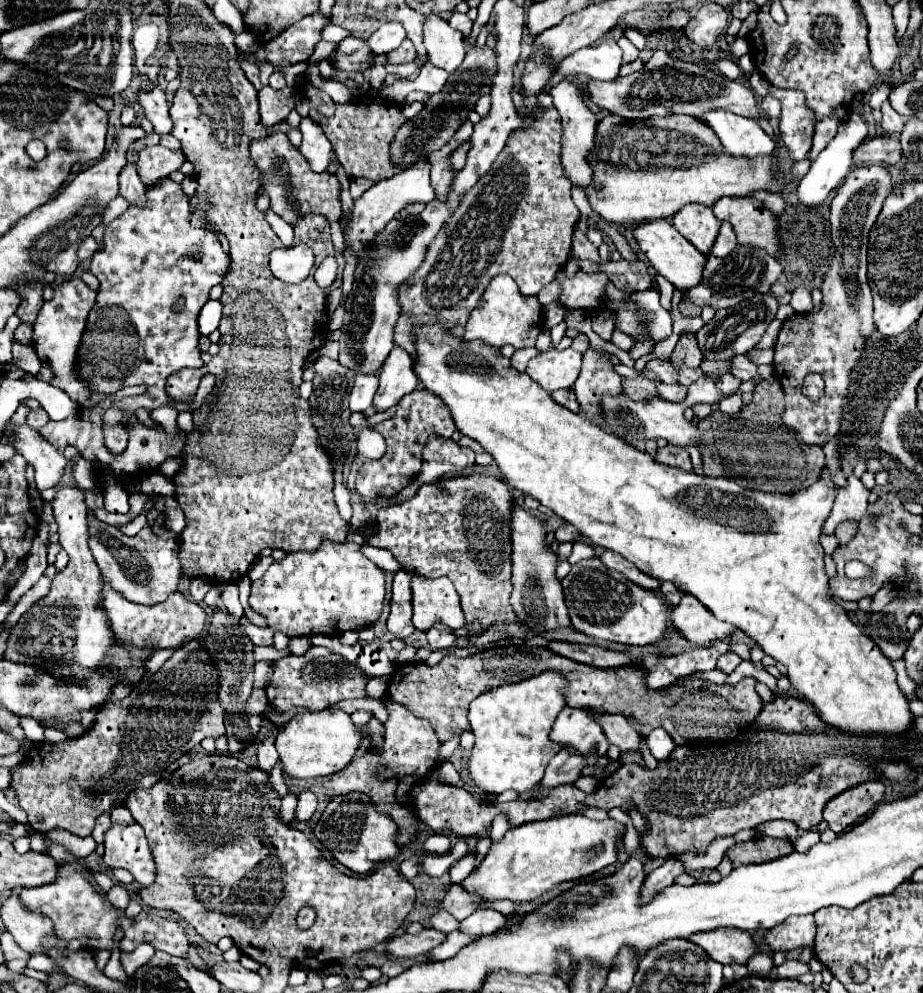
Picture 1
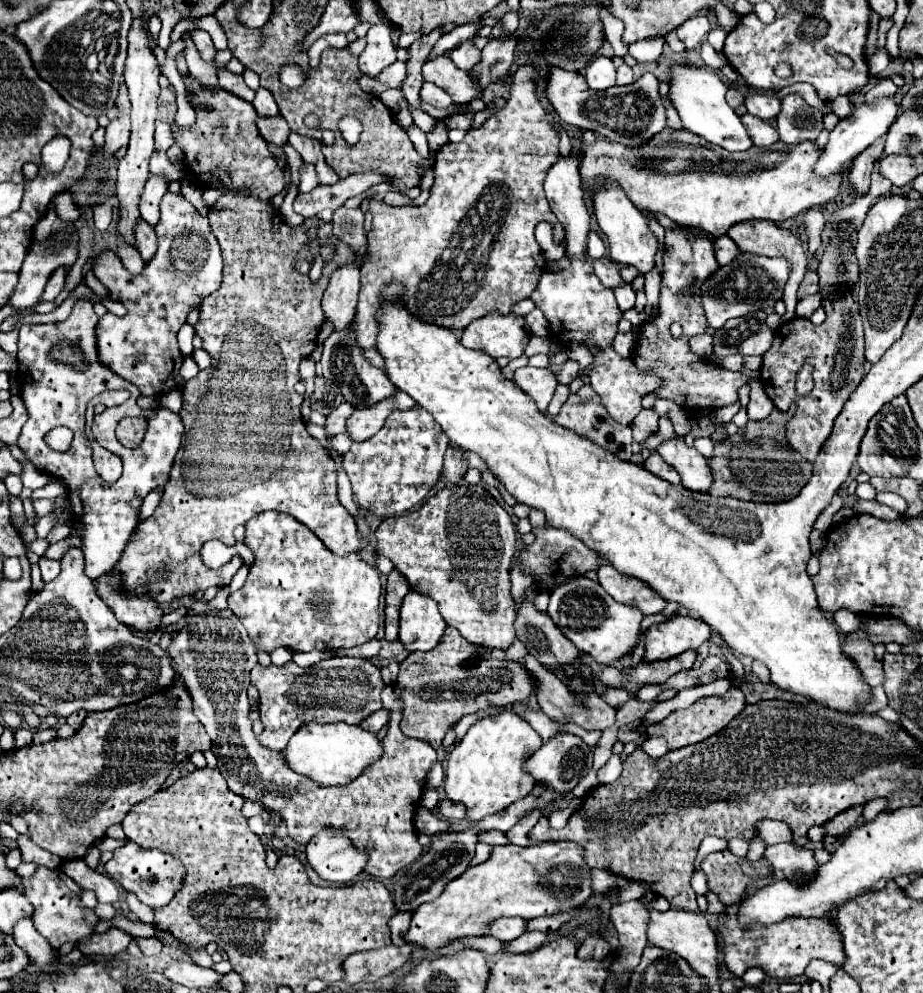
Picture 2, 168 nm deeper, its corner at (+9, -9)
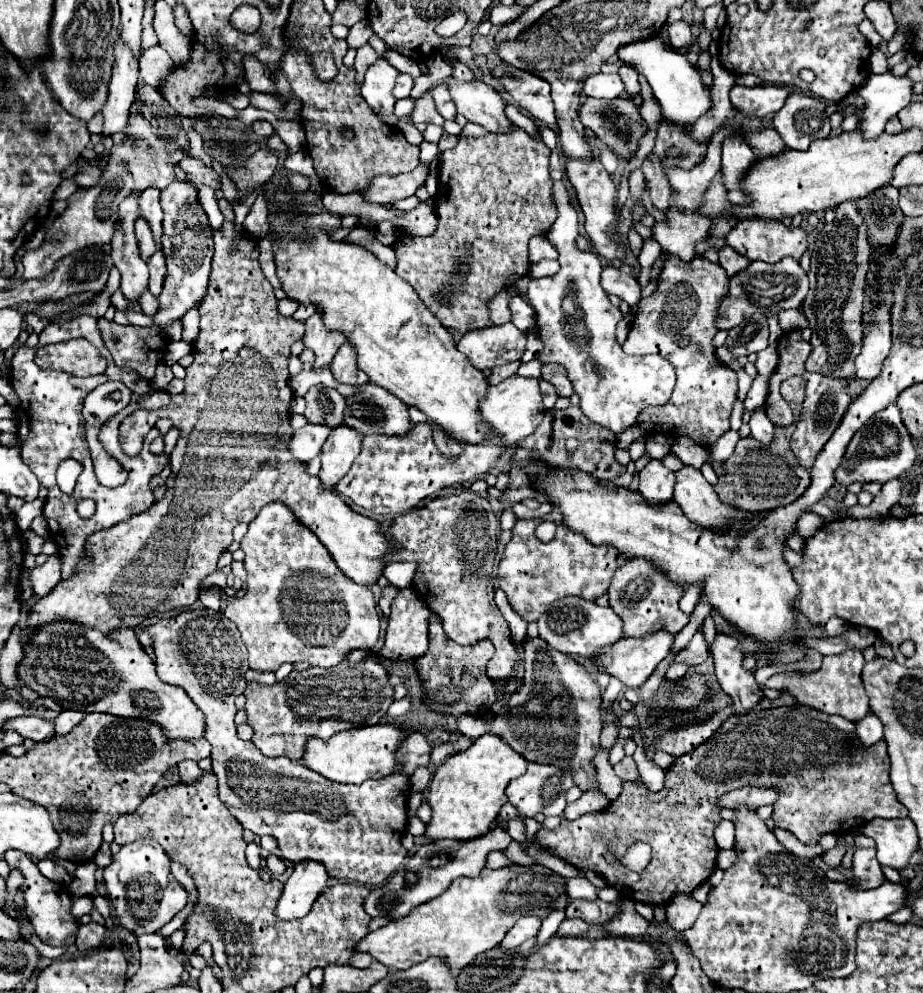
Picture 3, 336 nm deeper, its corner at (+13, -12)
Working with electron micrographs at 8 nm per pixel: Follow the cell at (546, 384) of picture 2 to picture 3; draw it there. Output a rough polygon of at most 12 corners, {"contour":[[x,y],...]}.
{"contour":[[511,376],[479,400],[487,440],[455,460],[430,424],[365,436],[337,492],[397,516],[475,482],[545,416],[537,378]]}

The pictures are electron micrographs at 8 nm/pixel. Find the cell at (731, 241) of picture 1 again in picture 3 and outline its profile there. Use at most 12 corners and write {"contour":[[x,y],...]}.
{"contour":[[733,248],[719,252],[719,262],[727,276],[735,276],[751,264]]}

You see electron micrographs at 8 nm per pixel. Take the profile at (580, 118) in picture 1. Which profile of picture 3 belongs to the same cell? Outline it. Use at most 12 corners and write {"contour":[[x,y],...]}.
{"contour":[[563,182],[555,276],[529,282],[541,364],[615,434],[667,404],[675,368],[629,356]]}

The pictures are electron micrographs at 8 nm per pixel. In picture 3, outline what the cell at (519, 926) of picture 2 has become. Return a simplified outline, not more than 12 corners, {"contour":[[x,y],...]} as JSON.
{"contour":[[523,916],[503,938],[503,948],[517,948],[535,938],[541,918]]}

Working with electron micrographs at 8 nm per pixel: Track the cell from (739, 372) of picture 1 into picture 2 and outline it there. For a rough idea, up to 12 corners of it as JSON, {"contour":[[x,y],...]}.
{"contour":[[759,379],[747,381],[751,401],[749,419],[763,419],[771,413],[773,401]]}

